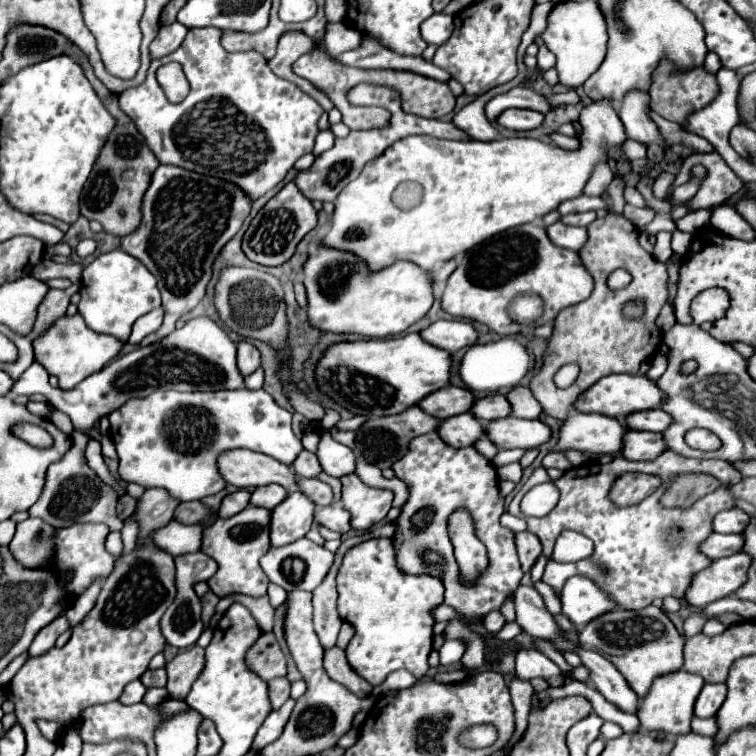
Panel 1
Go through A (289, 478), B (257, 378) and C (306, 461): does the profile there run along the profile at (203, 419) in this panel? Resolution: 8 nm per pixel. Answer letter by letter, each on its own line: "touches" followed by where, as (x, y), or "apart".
A: touches (247, 449)
B: touches (253, 389)
C: touches (295, 457)

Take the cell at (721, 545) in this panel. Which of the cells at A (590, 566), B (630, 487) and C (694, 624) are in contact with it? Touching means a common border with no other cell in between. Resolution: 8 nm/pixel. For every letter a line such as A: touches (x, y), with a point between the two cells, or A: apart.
A: touches (701, 552)
B: apart
C: apart

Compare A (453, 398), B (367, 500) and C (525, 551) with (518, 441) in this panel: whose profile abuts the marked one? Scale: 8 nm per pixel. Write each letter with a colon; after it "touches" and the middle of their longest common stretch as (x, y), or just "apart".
A: apart
B: apart
C: apart

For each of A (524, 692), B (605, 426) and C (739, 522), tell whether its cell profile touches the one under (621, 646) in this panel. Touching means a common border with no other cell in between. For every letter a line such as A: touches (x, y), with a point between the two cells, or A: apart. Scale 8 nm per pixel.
A: apart
B: apart
C: apart

